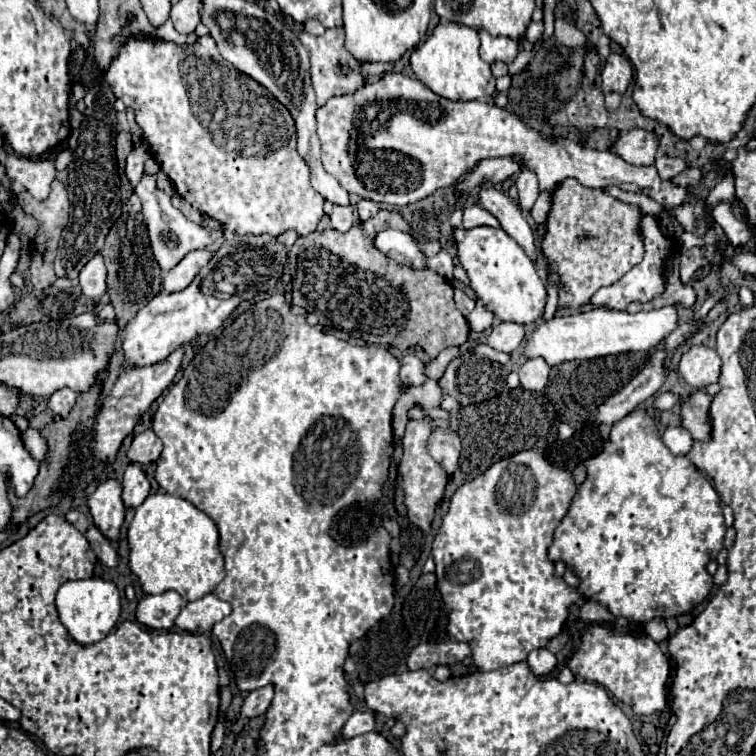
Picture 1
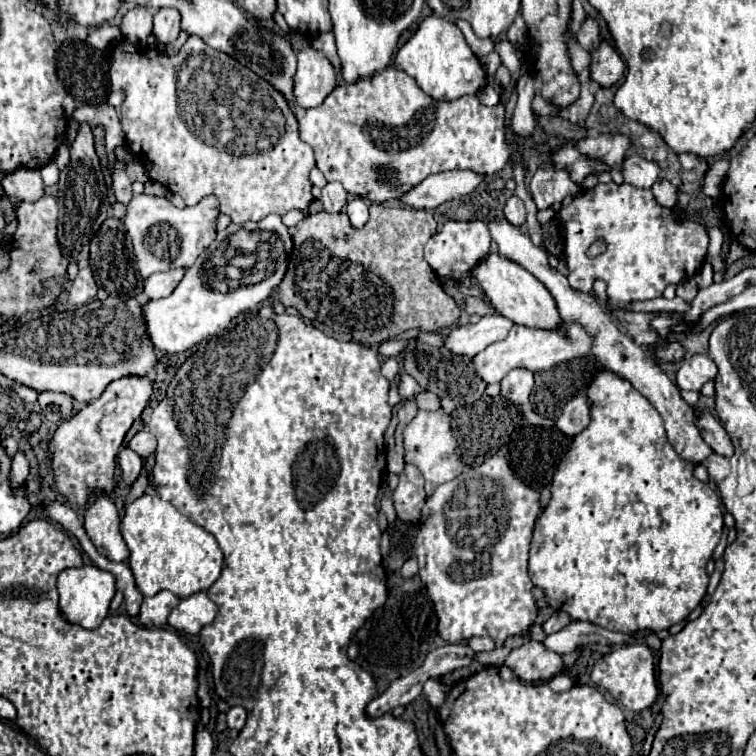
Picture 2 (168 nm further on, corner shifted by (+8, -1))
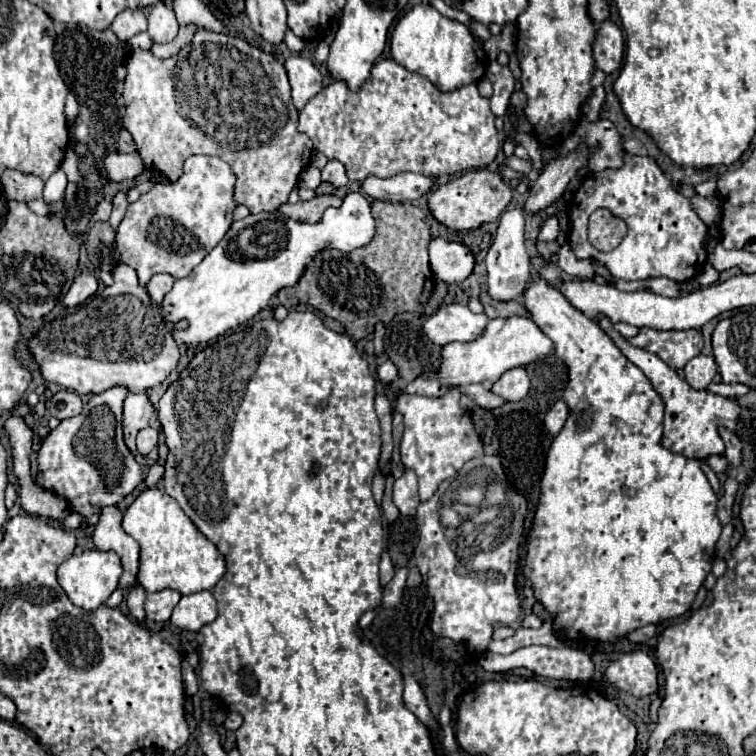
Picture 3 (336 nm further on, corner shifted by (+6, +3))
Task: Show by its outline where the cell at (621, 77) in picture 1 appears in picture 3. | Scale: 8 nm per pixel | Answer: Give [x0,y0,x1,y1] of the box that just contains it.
[593,21,625,75]

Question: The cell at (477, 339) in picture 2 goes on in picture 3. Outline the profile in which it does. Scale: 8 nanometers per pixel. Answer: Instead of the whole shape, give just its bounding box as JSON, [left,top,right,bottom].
[423,303,489,345]

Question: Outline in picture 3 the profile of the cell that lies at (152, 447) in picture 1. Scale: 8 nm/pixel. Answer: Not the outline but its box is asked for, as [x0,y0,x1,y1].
[137,427,159,455]

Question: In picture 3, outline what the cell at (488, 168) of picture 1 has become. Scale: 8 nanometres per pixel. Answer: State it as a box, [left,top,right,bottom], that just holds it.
[361,173,435,201]

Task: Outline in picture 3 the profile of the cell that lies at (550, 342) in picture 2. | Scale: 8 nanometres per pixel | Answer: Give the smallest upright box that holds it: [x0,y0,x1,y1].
[423,317,555,385]

